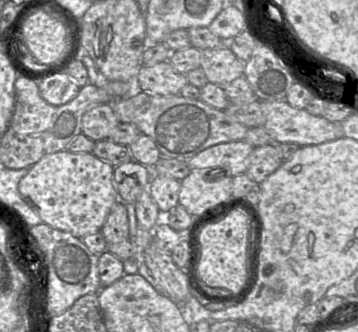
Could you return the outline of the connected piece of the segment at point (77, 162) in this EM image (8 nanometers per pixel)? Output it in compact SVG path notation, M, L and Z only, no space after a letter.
M62 150L44 156L28 168L27 174L18 183L18 191L25 203L40 217L42 223L81 239L86 235L101 232L112 206L119 200L113 173L114 166L93 153Z

